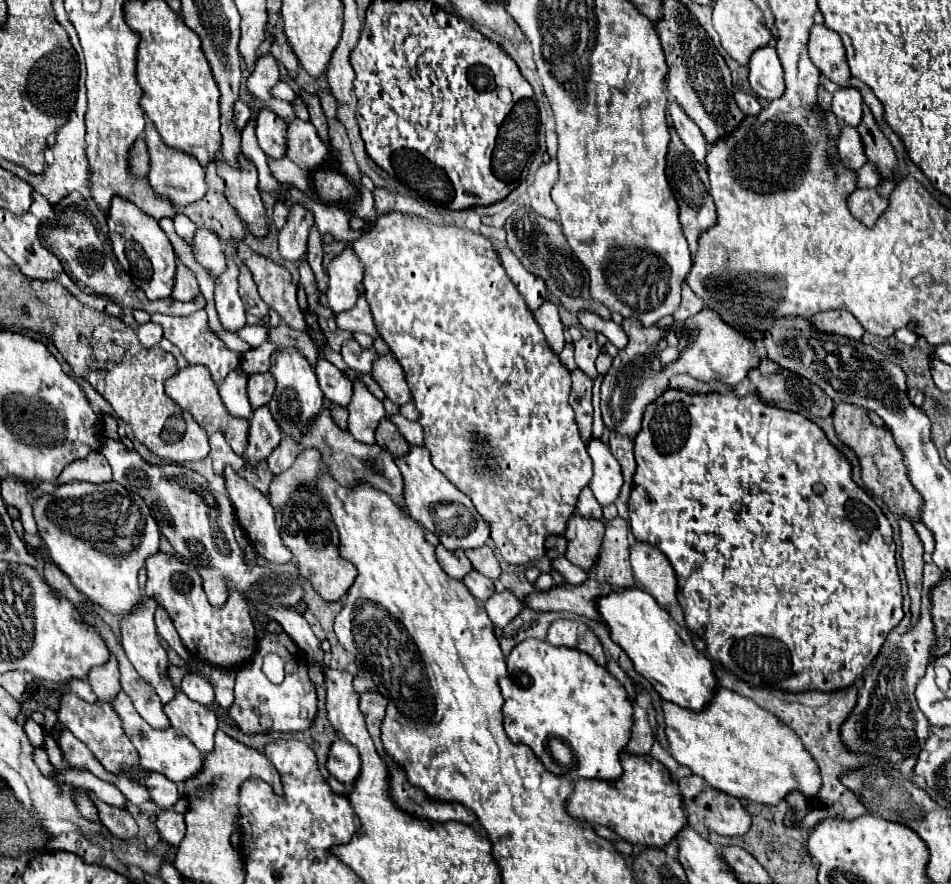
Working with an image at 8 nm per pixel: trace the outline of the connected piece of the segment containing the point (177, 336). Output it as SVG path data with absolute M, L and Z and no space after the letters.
M199 309L199 311L191 313L189 317L151 315L151 321L163 327L163 337L167 337L171 343L175 343L181 349L181 353L183 353L183 357L187 359L189 365L205 365L211 371L215 383L221 383L227 377L229 371L233 371L235 367L239 367L239 359L241 357L237 353L229 351L219 337L201 337L201 333L205 333L205 329L209 329L205 309Z

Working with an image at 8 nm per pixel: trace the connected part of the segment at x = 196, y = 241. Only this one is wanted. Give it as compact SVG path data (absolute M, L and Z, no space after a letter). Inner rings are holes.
M197 229L189 247L193 249L193 255L199 261L199 265L209 273L211 281L217 283L217 279L227 269L225 251L223 251L223 245L219 243L219 239L209 229Z

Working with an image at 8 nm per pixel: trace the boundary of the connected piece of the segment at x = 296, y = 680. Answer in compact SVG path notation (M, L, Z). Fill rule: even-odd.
M287 633L263 635L255 651L255 657L237 671L235 701L227 711L229 711L229 717L237 723L237 727L245 735L257 735L257 733L267 733L267 731L305 731L313 723L315 713L317 713L317 695L307 673L307 659ZM265 653L277 653L283 659L285 681L281 685L271 683L261 671Z

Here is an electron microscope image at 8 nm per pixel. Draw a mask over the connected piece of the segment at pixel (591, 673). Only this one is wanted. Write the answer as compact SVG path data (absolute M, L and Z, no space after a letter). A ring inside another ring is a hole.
M521 641L521 645L515 645L507 657L507 675L499 679L499 687L505 699L505 733L511 741L529 745L551 773L569 775L571 781L579 777L621 777L623 769L619 763L619 753L625 749L631 735L633 707L623 685L611 677L605 667L599 667L587 653L579 653L577 649L567 647L553 647L547 641Z

